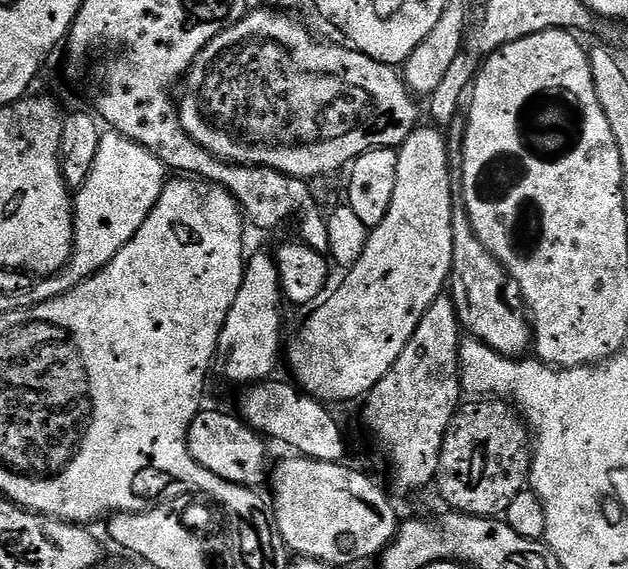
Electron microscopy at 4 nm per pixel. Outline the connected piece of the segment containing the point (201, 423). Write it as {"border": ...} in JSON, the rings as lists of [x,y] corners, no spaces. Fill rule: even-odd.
{"border":[[[209,410],[198,412],[190,427],[188,442],[192,458],[200,462],[204,470],[245,488],[258,488],[265,480],[267,483],[267,441],[258,432],[253,432],[237,415],[229,416],[226,412],[209,412]]]}

